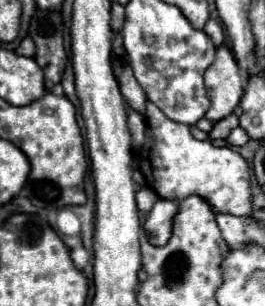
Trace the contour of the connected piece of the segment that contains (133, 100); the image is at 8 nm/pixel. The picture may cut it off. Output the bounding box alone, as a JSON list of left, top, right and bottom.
[112,33,144,113]

